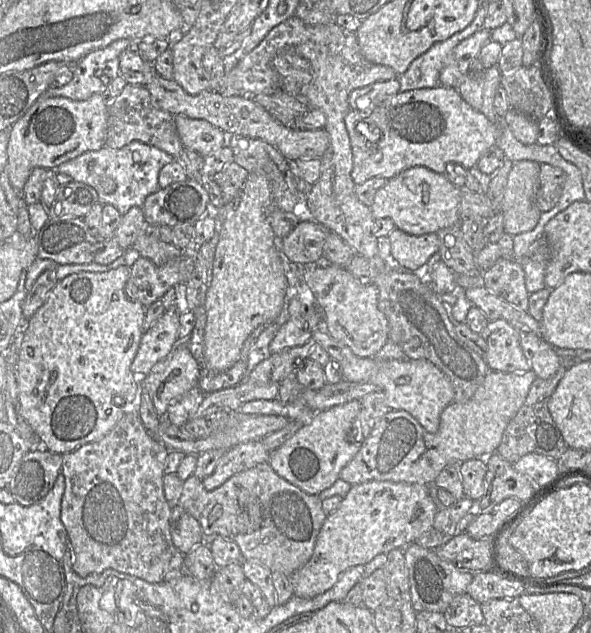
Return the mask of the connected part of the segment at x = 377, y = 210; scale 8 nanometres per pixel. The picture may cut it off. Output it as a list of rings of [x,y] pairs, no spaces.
[[[415,166],[388,179],[376,191],[370,210],[374,219],[390,218],[396,228],[411,235],[422,235],[458,225],[461,220],[460,205],[461,189],[444,174],[423,166]]]

